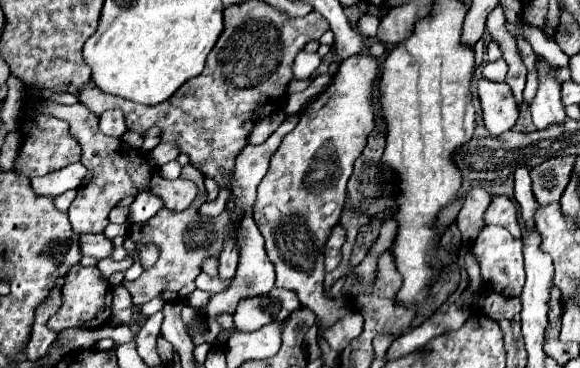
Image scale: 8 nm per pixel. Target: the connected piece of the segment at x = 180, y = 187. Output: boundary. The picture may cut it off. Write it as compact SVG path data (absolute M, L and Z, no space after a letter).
M47 103L47 113L55 113L55 117L61 117L69 123L73 137L77 137L77 141L83 147L83 157L81 163L87 167L87 177L81 183L75 201L69 207L69 219L73 225L75 233L101 233L105 229L107 215L109 211L115 207L117 201L121 201L123 197L131 195L139 195L141 191L151 191L157 197L163 199L165 207L171 211L183 211L187 209L195 197L199 195L197 185L193 181L165 181L161 179L161 175L157 173L157 167L151 167L145 163L143 155L139 155L139 149L133 149L129 145L125 145L121 139L117 137L107 137L103 133L99 133L99 117L95 113L91 113L89 109L85 109L85 105L57 105L57 103Z

